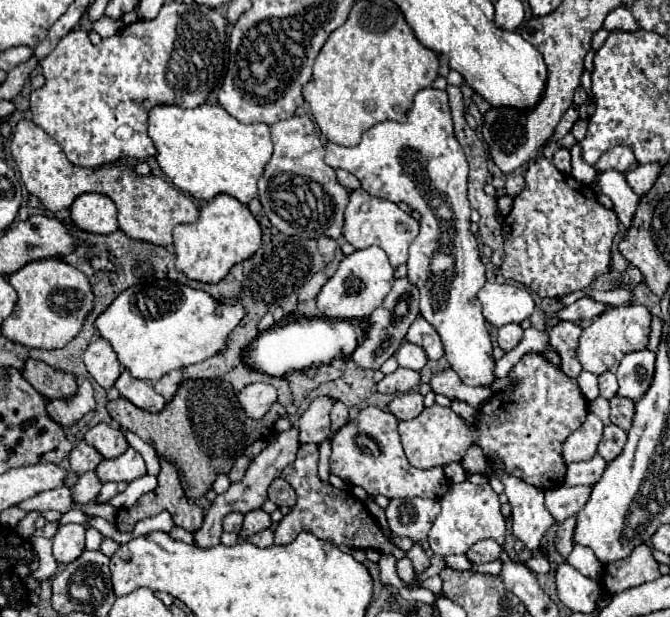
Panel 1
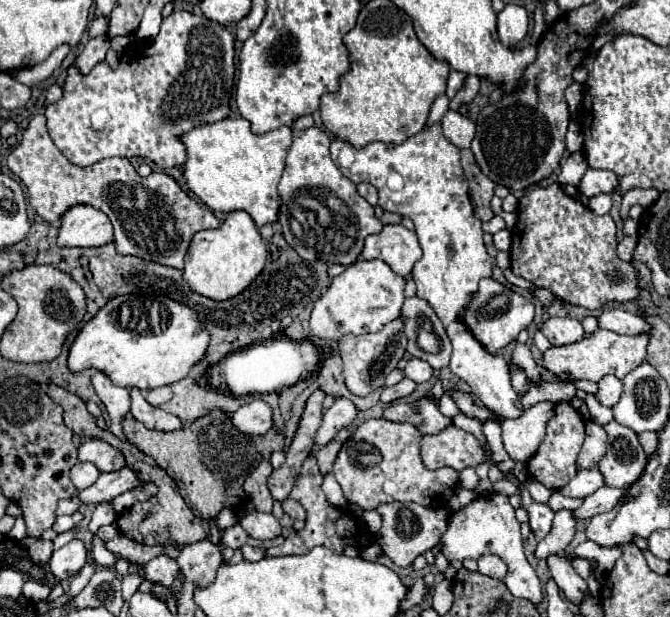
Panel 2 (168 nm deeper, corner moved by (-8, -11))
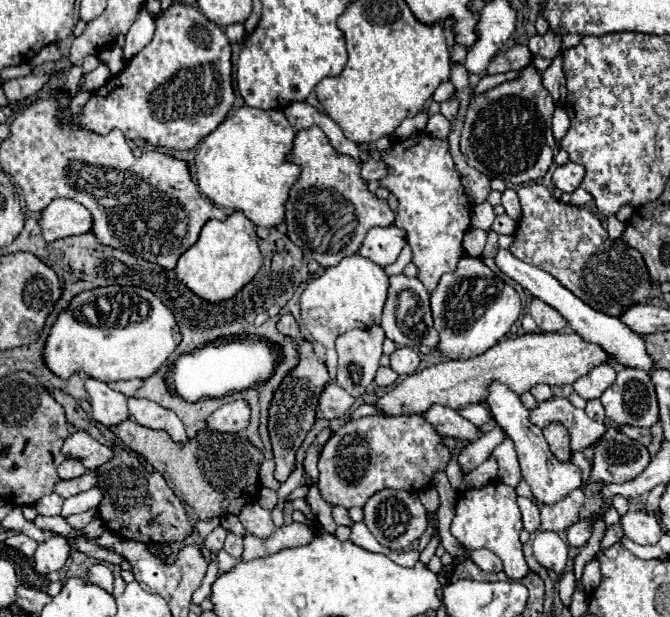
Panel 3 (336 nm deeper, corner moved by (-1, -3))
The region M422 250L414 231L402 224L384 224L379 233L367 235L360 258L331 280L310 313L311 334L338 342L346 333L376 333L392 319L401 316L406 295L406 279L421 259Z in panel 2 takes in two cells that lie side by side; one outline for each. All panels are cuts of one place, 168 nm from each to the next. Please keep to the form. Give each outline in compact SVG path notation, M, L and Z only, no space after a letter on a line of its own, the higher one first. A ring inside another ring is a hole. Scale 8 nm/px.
M384 224L379 233L367 235L360 258L381 259L401 277L412 274L413 266L421 259L422 250L414 231L402 224Z
M358 258L331 280L329 288L314 303L309 321L311 334L320 339L338 342L346 333L376 333L392 319L401 316L406 298L405 285L406 279L394 273L385 261Z

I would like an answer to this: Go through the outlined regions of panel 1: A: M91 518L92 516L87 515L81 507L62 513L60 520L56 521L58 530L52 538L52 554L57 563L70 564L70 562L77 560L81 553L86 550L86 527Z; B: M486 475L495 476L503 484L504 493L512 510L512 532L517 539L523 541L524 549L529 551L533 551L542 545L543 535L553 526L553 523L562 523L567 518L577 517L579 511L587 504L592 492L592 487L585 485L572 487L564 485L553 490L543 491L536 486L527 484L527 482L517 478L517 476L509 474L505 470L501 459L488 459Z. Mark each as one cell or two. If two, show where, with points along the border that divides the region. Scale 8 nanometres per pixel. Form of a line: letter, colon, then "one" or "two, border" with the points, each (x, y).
A: two, border (58, 526), (69, 522), (83, 523), (86, 526)
B: two, border (544, 491), (544, 505), (556, 521)

